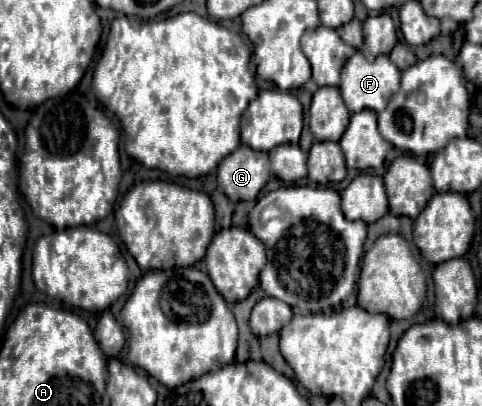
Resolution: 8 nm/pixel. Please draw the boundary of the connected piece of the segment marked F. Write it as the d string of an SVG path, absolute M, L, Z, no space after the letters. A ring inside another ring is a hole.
M357 51L353 57L347 59L343 71L341 71L341 97L351 109L351 113L359 113L361 109L373 109L373 111L383 111L387 107L387 101L399 91L399 75L401 71L391 63L387 55L379 55L377 59L369 61L361 51Z

